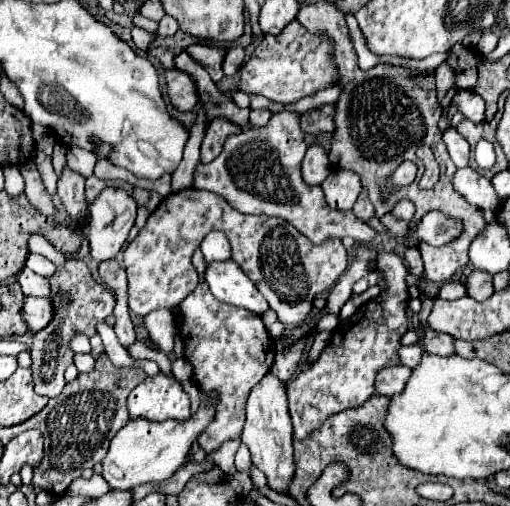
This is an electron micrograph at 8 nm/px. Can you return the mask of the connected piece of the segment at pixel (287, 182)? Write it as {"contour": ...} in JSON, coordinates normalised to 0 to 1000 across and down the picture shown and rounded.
{"contour":[[[551,219],[535,223],[520,251],[492,251],[484,259],[449,267],[437,298],[414,322],[390,322],[378,346],[382,374],[410,374],[473,421],[520,421],[543,425],[575,441],[610,480],[633,480],[637,472],[692,468],[700,480],[727,480],[739,457],[716,437],[700,433],[692,417],[665,417],[641,405],[633,374],[602,366],[590,350],[590,318],[598,310],[598,271],[586,251],[586,227]]]}

